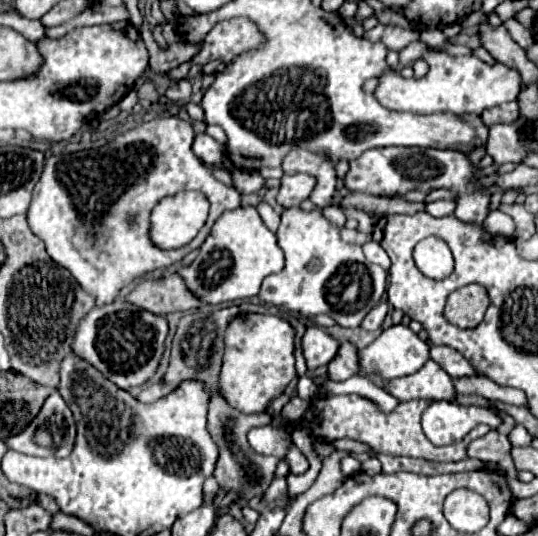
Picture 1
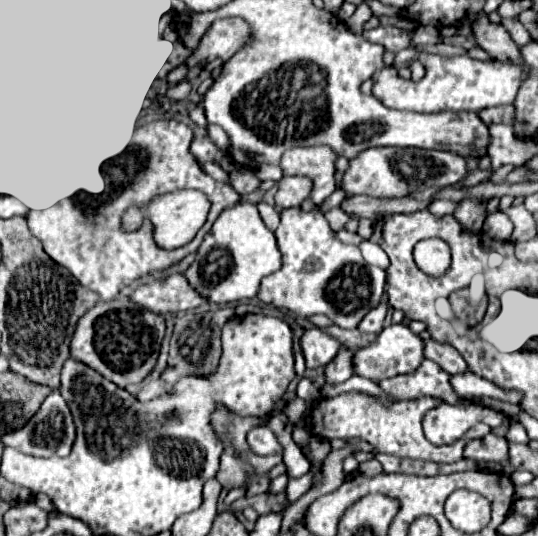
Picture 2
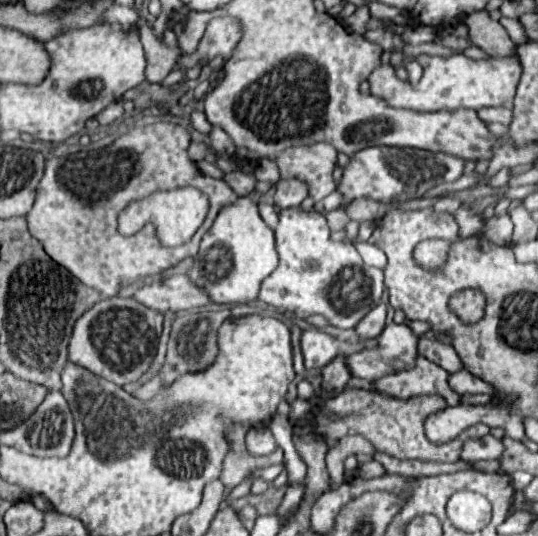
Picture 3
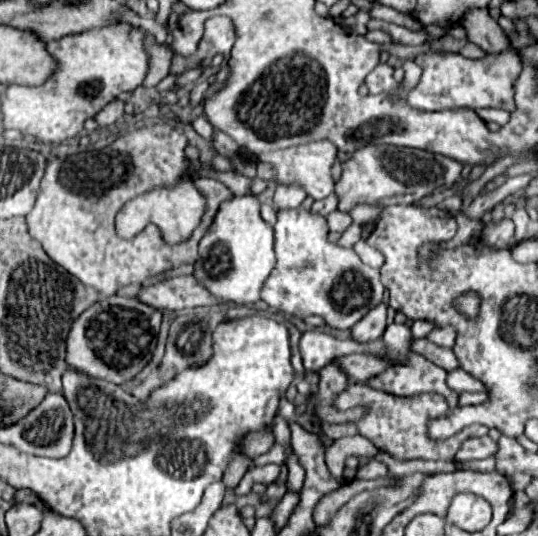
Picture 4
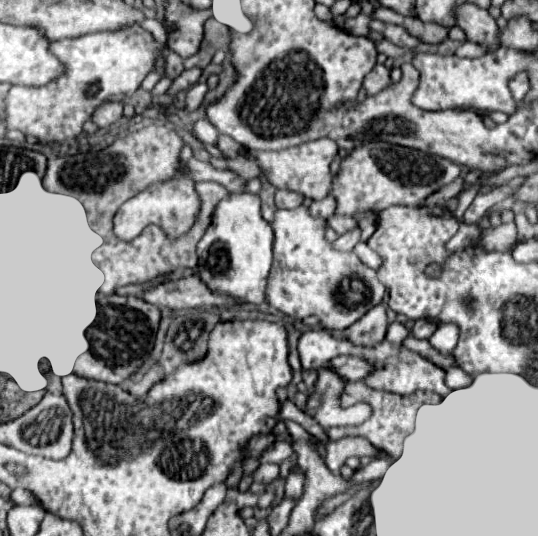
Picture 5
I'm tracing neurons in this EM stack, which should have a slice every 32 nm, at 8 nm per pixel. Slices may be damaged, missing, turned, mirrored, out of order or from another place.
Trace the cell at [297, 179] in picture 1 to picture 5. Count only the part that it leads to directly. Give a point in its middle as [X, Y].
[285, 199]

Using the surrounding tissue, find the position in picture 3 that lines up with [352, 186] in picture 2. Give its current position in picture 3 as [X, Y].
[352, 186]

